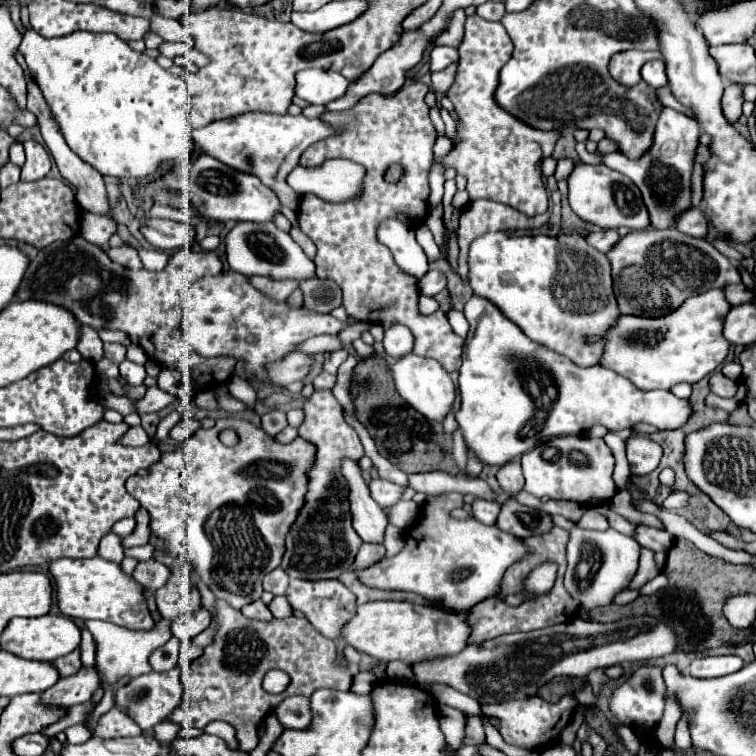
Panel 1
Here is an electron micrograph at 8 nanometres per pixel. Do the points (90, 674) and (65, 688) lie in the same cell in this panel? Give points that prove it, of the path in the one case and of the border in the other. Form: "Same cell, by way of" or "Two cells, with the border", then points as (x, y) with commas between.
Same cell, by way of (78, 681)

